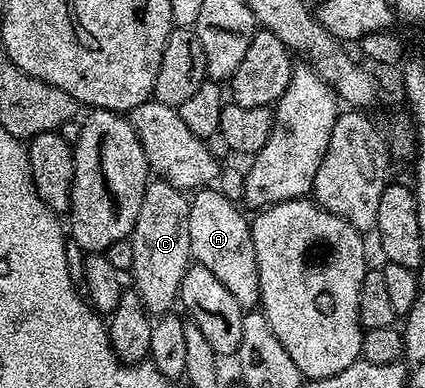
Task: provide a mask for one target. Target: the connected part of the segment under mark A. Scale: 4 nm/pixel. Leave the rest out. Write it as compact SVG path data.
M203 187L189 198L188 239L190 240L190 255L197 264L208 267L220 283L236 298L236 303L244 311L250 311L260 302L260 271L256 267L256 251L252 247L252 231L248 217L238 210L239 206L228 200L217 187Z

